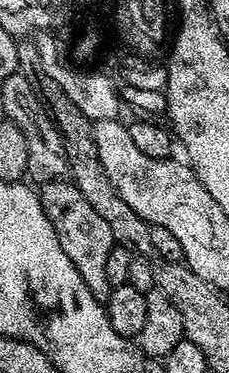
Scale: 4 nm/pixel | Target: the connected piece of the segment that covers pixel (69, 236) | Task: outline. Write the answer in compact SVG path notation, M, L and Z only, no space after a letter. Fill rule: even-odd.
M47 180L42 185L43 190L38 191L39 198L43 201L47 215L55 221L55 231L59 234L62 247L65 248L69 260L73 260L73 264L87 287L97 296L102 295L109 286L107 281L109 256L117 245L117 239L115 233L111 231L109 220L105 220L105 216L101 216L95 211L93 204L89 204L89 200L85 200L85 196L74 182Z

